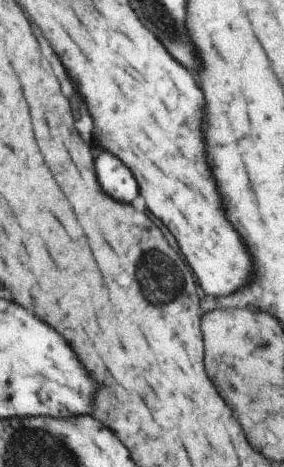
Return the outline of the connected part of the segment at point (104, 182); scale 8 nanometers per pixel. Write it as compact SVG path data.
M103 152L97 158L97 174L99 184L103 186L103 190L107 190L105 194L109 194L111 198L123 204L131 204L139 196L139 186L133 172L115 154Z

